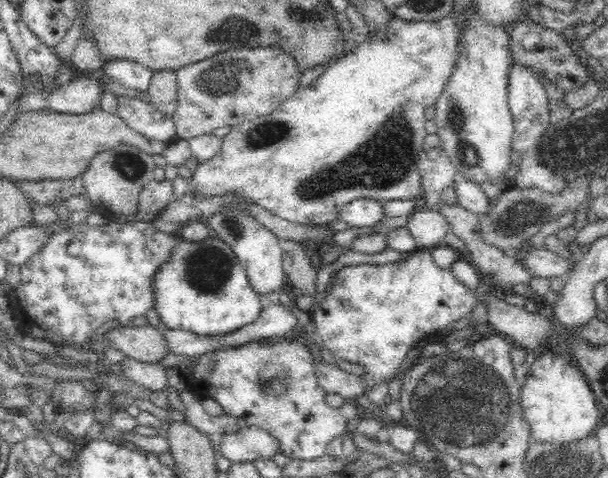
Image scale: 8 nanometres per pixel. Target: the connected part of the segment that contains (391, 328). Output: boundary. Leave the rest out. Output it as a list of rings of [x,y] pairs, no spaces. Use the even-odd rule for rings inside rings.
[[[419,249],[416,252],[409,253],[409,256],[399,262],[391,262],[386,264],[355,264],[355,266],[343,266],[340,270],[333,273],[328,285],[327,291],[320,296],[312,311],[310,312],[311,320],[315,323],[316,333],[321,338],[324,347],[330,350],[337,359],[347,360],[353,364],[363,366],[363,373],[360,375],[360,380],[369,388],[381,384],[381,382],[390,382],[396,378],[397,370],[401,363],[405,360],[406,354],[410,351],[412,344],[421,337],[426,337],[433,331],[443,330],[449,326],[451,322],[457,322],[461,318],[472,315],[472,310],[476,306],[474,302],[474,289],[468,288],[458,281],[453,275],[451,268],[441,268],[433,261],[430,249]]]

